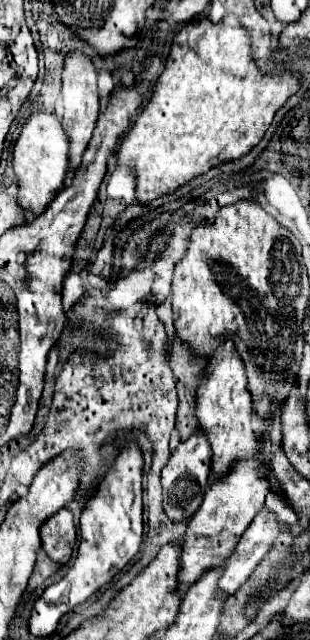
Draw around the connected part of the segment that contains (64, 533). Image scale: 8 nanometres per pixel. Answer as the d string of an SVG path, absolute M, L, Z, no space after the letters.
M62 509L56 515L52 515L42 525L40 539L42 539L42 549L48 553L52 561L60 565L68 563L76 543L76 527L72 513L68 509Z

